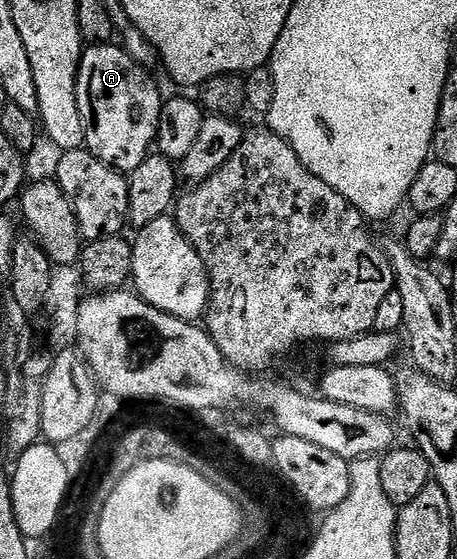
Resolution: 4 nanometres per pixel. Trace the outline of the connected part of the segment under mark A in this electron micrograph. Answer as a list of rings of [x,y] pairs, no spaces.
[[[91,43],[82,50],[75,66],[77,115],[81,115],[83,145],[99,161],[120,171],[130,171],[149,155],[156,140],[160,109],[164,98],[151,82],[144,66],[134,61],[126,49],[107,43]]]

